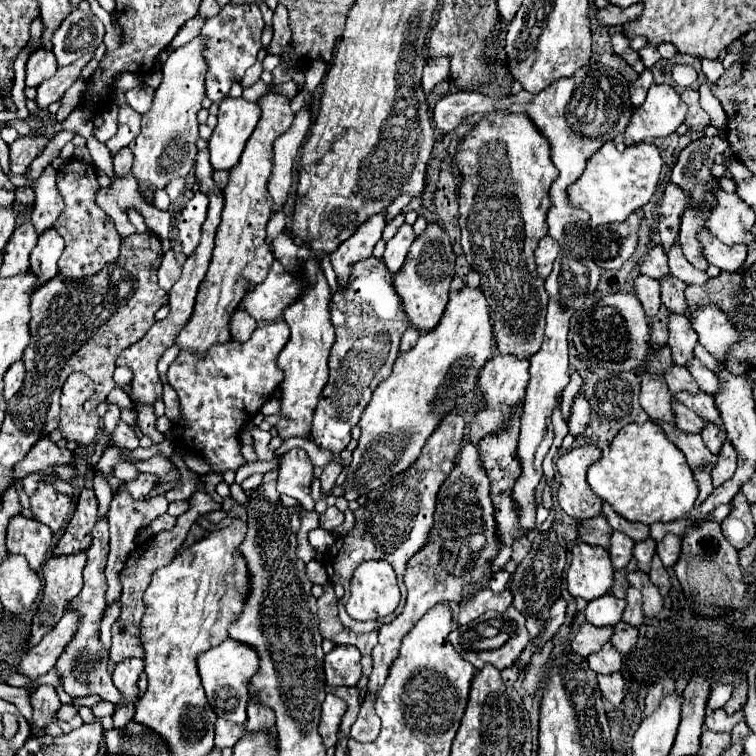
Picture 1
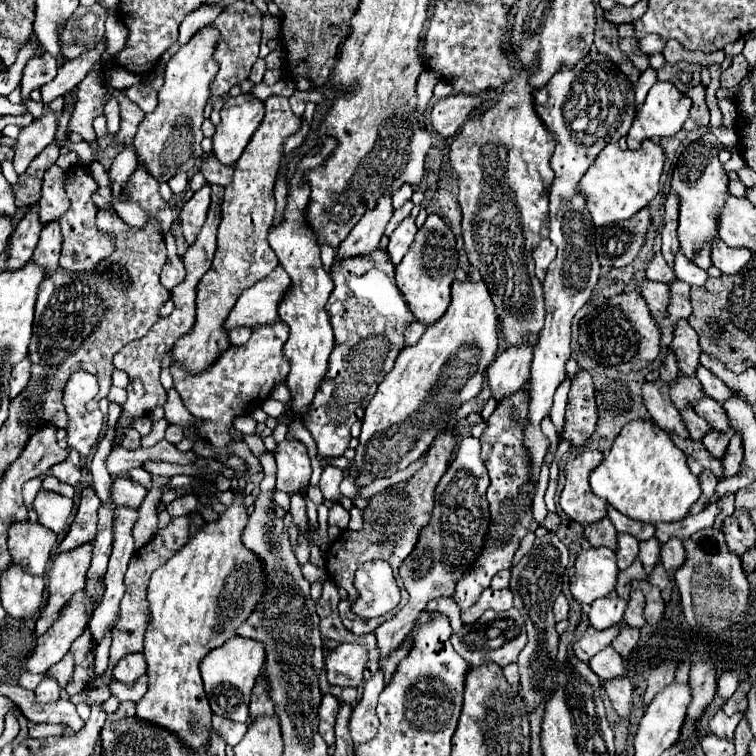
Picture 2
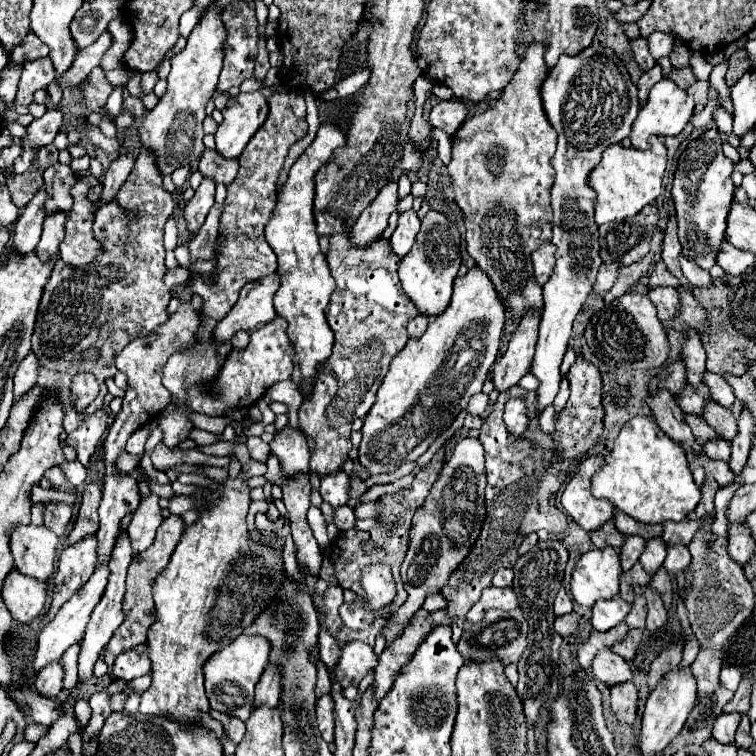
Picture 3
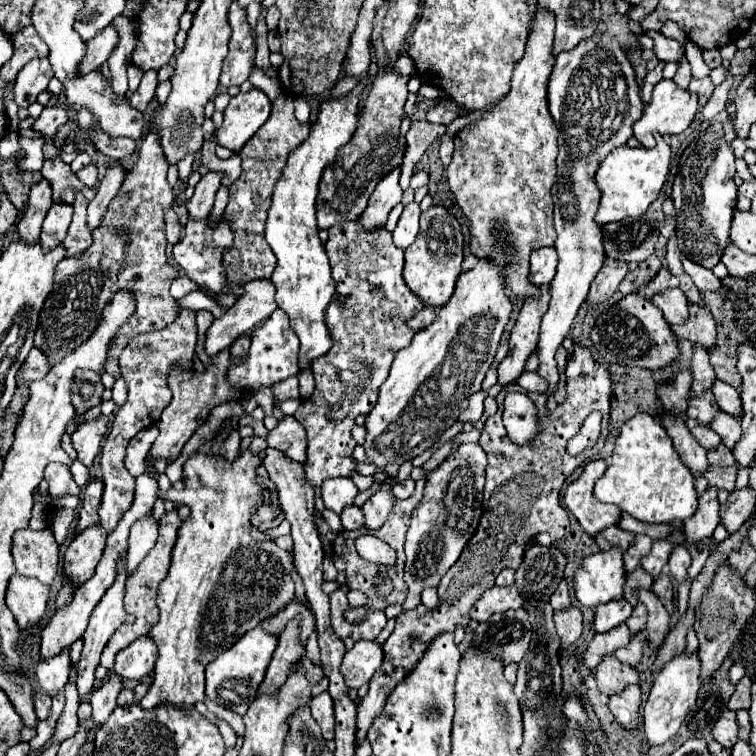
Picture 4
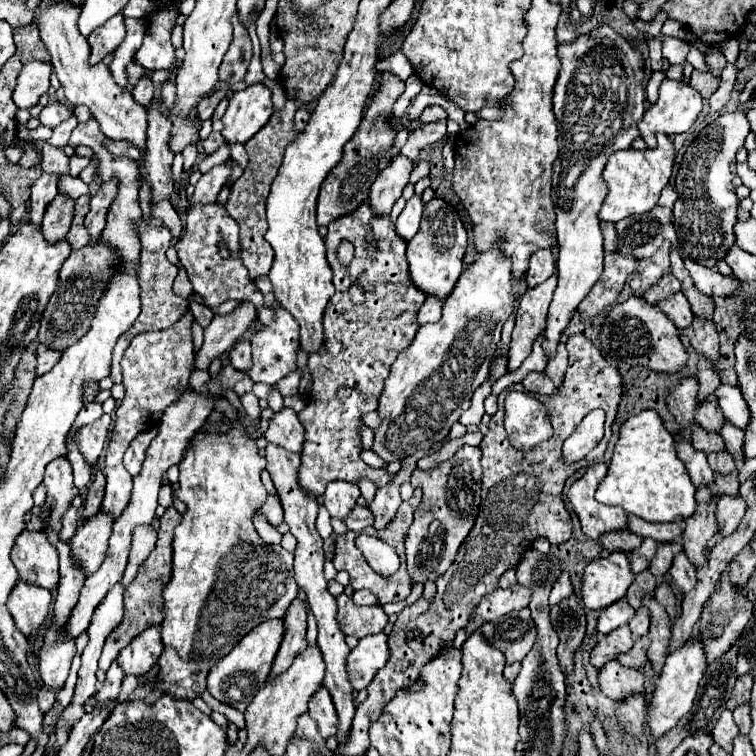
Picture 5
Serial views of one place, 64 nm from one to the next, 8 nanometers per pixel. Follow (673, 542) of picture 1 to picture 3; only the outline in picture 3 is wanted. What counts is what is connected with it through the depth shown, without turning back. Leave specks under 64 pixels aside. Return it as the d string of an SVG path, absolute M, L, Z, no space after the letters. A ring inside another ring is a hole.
M682 544L668 546L668 556L664 560L664 568L668 572L672 572L672 574L680 574L680 572L684 572L688 568L690 560L692 560L692 556L690 556L686 546L682 546Z

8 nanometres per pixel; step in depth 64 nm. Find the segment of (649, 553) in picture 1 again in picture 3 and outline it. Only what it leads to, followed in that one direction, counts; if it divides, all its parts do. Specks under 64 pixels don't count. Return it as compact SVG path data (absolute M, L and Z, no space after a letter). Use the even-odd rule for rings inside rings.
M652 538L646 542L646 550L640 556L640 562L648 574L656 574L658 568L666 560L666 548L668 544L662 538Z

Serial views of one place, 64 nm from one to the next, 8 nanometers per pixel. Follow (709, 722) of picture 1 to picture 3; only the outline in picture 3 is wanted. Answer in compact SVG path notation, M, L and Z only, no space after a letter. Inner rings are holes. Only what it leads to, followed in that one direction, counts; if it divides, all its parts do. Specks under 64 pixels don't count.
M720 714L718 720L714 722L712 736L720 744L734 744L734 734L736 734L738 722L740 722L740 714Z

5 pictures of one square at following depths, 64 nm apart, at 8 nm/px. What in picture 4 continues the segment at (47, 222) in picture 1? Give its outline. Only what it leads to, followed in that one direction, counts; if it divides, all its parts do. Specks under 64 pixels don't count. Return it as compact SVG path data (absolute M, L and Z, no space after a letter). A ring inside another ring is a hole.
M56 156L52 160L44 160L42 176L46 180L50 180L50 184L54 188L54 202L72 204L78 192L82 192L88 200L94 198L94 192L78 180L78 176L70 170L70 166L60 156Z

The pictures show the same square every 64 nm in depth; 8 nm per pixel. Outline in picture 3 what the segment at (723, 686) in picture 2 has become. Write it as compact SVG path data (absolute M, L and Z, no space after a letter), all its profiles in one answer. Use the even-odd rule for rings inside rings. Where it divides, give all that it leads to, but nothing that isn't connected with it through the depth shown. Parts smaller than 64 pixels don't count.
M722 668L720 672L720 682L728 688L728 690L736 690L738 688L738 682L742 678L742 672L738 668Z

